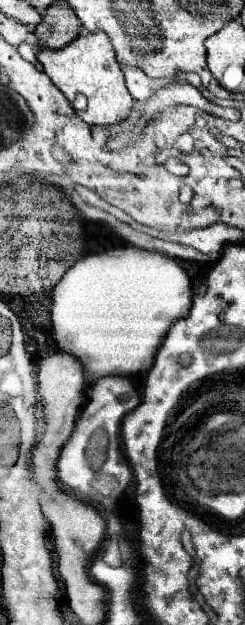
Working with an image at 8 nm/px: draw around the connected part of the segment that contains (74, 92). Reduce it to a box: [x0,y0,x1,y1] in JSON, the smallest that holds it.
[37,32,135,128]

